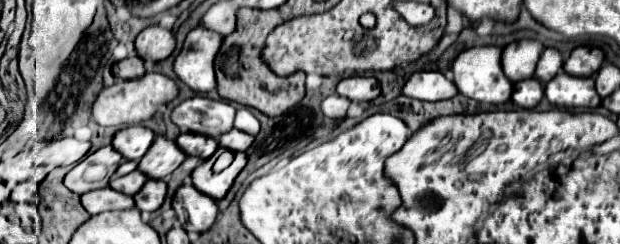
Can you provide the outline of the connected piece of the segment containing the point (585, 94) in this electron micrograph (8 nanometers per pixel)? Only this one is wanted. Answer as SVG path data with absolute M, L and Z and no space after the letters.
M563 70L545 86L545 98L557 108L597 108L601 104L593 78L573 78Z

